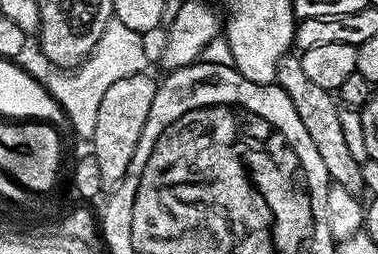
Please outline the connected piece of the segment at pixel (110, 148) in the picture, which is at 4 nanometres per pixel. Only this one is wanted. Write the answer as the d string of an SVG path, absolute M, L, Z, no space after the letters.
M142 72L123 76L123 80L115 80L115 84L107 88L99 104L99 116L95 116L95 132L91 139L91 156L99 164L99 172L106 184L118 184L125 178L139 144L143 124L147 124L147 112L151 112L151 100L155 100L158 85L156 77L153 79L149 72Z

